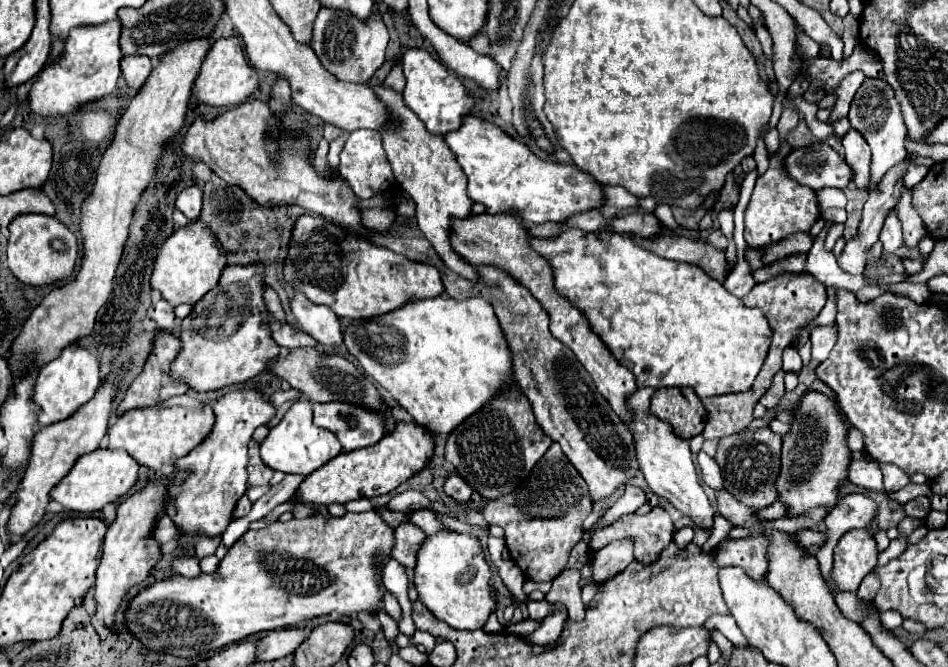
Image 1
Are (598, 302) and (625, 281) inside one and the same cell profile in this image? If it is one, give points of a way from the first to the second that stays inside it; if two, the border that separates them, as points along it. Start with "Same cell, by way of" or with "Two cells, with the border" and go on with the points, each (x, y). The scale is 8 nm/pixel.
Same cell, by way of (607, 301)

